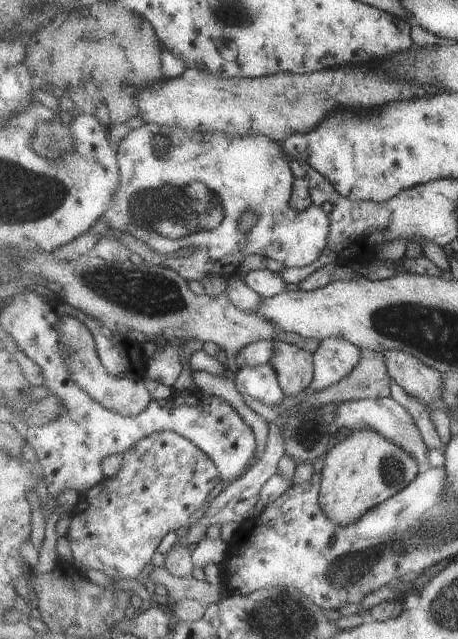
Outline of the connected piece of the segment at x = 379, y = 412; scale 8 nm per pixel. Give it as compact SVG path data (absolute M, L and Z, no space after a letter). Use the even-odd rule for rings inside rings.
M393 396L390 398L343 402L343 405L339 405L339 409L337 409L337 426L338 429L373 429L373 431L377 431L381 435L386 435L387 439L391 439L393 443L398 443L401 447L404 447L411 455L415 455L415 459L419 460L422 471L420 475L425 475L427 471L433 468L431 461L429 461L431 448L427 445L423 433L421 433L417 419L414 419L411 411L404 404L399 403Z

